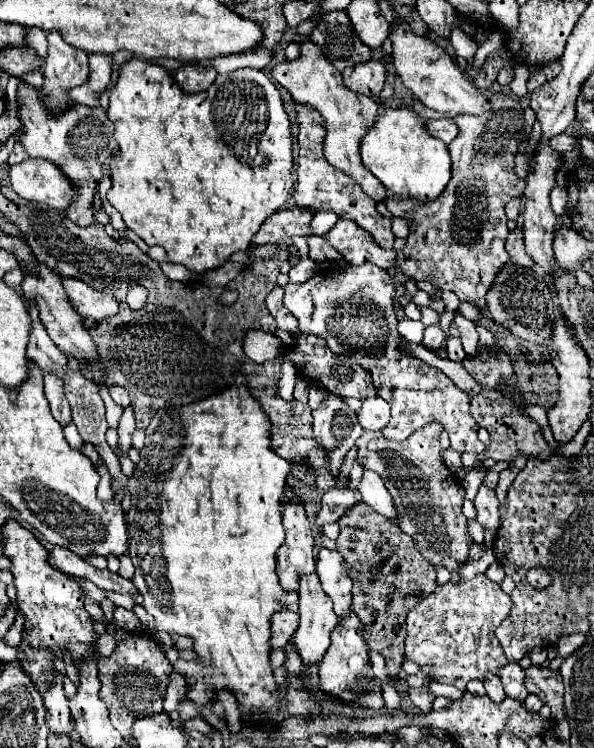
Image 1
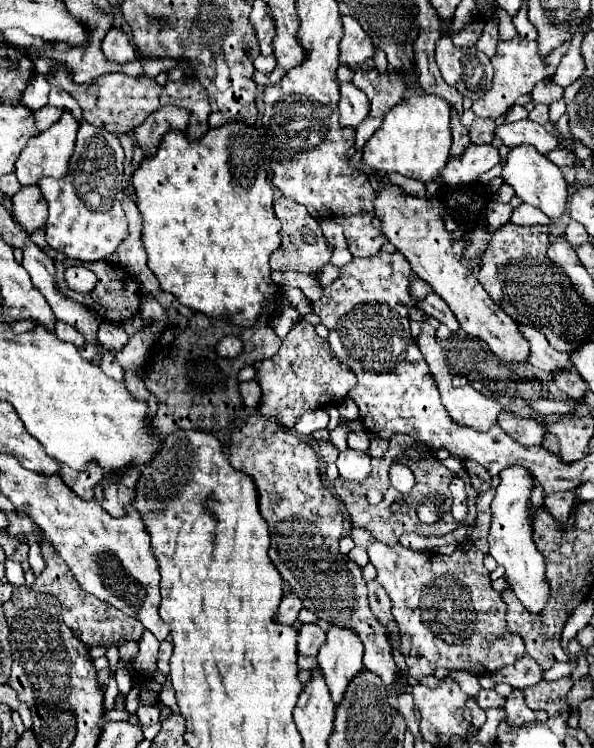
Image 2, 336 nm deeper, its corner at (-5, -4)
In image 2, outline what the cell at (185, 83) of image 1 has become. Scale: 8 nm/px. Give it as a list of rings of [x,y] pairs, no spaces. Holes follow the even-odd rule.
[[[166,106],[162,110],[150,114],[144,120],[144,124],[140,124],[134,130],[134,136],[136,136],[138,146],[142,148],[142,154],[150,156],[166,132],[186,130],[186,126],[188,126],[188,112],[176,110],[176,106]]]

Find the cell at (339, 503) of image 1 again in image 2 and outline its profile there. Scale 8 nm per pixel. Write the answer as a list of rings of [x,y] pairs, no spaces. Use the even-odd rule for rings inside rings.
[[[494,488],[480,494],[476,498],[476,520],[470,524],[472,530],[468,532],[468,538],[456,546],[452,556],[440,556],[434,552],[416,552],[406,548],[390,548],[386,544],[380,544],[374,540],[366,530],[352,528],[350,538],[356,544],[362,544],[370,556],[370,562],[374,564],[378,576],[376,580],[386,590],[386,594],[392,600],[392,616],[398,626],[400,634],[400,652],[406,658],[410,676],[420,680],[424,676],[434,674],[436,668],[456,668],[466,670],[474,668],[482,674],[492,674],[506,664],[516,662],[524,654],[524,644],[520,636],[514,636],[508,632],[506,626],[506,604],[500,594],[496,594],[490,586],[490,574],[484,570],[484,556],[488,554],[488,528],[490,528],[490,502],[494,496]]]

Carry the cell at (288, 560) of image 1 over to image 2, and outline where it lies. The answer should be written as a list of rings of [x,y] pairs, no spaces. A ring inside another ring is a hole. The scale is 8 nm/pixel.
[[[290,592],[288,596],[282,598],[280,606],[278,606],[278,612],[276,612],[276,622],[278,624],[288,624],[288,626],[294,626],[294,622],[298,620],[298,612],[302,610],[302,600]]]

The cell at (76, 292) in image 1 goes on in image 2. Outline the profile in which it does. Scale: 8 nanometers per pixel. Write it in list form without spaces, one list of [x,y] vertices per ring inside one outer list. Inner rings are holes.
[[[102,322],[100,330],[98,330],[100,346],[110,352],[118,352],[118,348],[124,348],[128,338],[130,336],[124,332],[122,324],[116,324],[116,322]]]

